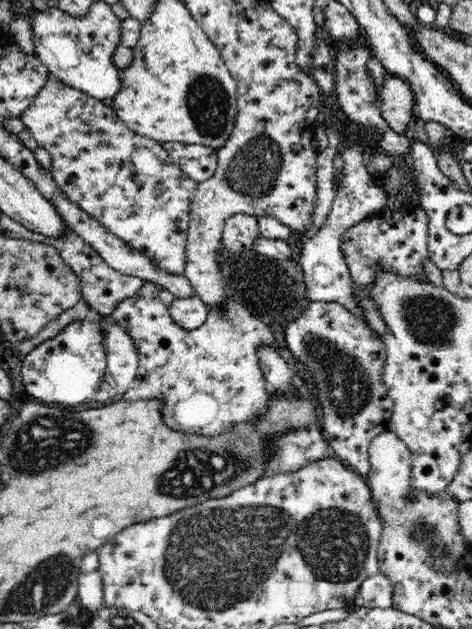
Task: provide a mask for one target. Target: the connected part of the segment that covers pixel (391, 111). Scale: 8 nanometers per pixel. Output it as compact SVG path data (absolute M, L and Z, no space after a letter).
M387 74L379 84L378 105L390 128L396 133L404 134L414 105L409 83L401 77Z

